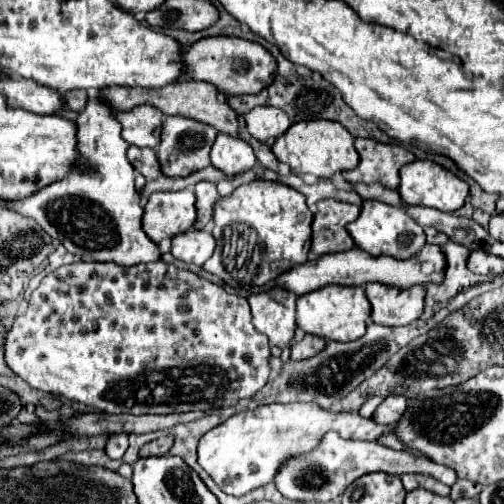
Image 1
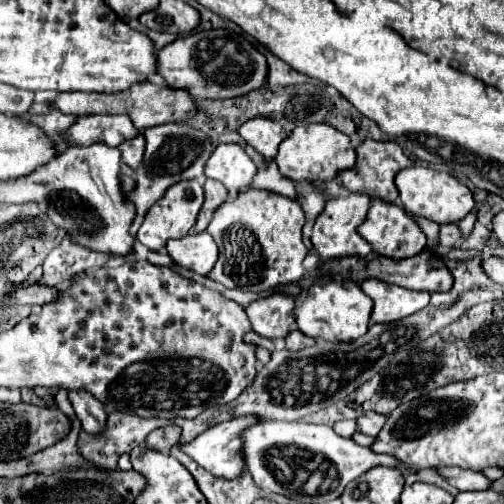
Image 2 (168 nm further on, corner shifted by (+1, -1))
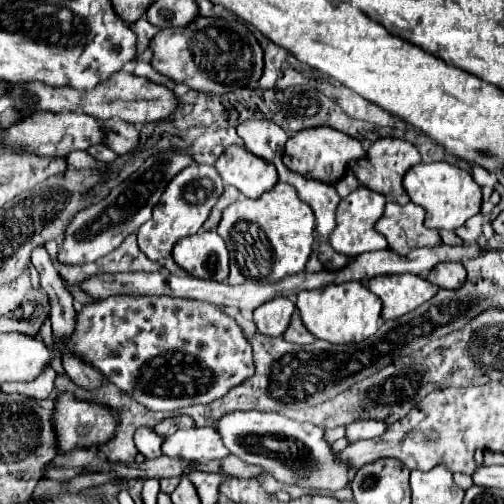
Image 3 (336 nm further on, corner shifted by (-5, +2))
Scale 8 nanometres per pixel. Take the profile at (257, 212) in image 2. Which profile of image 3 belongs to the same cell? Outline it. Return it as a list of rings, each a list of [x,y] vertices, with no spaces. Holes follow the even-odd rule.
[[[277,182],[273,190],[263,198],[251,202],[241,198],[223,210],[223,218],[217,226],[219,236],[225,240],[231,256],[229,284],[255,284],[255,282],[279,282],[285,276],[305,270],[305,264],[313,248],[313,210],[301,202],[295,186]]]

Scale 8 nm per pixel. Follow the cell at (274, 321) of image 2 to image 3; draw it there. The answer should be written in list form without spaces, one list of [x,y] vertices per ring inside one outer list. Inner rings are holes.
[[[273,298],[259,306],[253,312],[253,322],[259,334],[281,336],[287,330],[287,322],[295,310],[295,304],[289,298]]]

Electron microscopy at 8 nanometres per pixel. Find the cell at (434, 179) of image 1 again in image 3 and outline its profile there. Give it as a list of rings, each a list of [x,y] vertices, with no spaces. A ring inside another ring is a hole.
[[[431,162],[413,166],[403,180],[403,186],[411,198],[411,202],[423,206],[427,210],[425,226],[435,230],[455,230],[463,226],[471,216],[475,216],[481,208],[481,186],[473,180],[473,176],[449,162]]]

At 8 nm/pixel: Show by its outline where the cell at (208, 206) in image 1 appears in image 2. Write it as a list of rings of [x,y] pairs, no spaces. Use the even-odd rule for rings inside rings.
[[[205,179],[203,189],[205,189],[205,203],[203,203],[201,211],[199,211],[199,217],[197,217],[197,223],[195,223],[195,231],[205,231],[207,225],[209,225],[209,221],[211,221],[213,211],[223,201],[227,201],[227,189],[219,181]]]

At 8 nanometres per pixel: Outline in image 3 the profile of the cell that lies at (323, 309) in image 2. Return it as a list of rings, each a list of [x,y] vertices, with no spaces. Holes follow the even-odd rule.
[[[363,282],[327,284],[315,290],[301,290],[297,294],[297,310],[305,328],[321,340],[331,344],[351,344],[373,336],[381,324],[381,300],[371,294]]]

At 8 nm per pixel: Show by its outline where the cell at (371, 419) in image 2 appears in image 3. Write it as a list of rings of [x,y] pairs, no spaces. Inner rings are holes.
[[[355,422],[353,426],[345,428],[345,438],[349,442],[357,442],[357,440],[377,438],[383,432],[385,432],[385,424],[383,422]]]

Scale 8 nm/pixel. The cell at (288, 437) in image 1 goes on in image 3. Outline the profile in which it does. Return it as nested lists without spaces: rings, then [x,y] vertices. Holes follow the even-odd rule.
[[[193,426],[189,430],[177,430],[173,436],[167,436],[163,442],[163,454],[193,462],[209,462],[225,458],[229,450],[223,446],[213,426]]]

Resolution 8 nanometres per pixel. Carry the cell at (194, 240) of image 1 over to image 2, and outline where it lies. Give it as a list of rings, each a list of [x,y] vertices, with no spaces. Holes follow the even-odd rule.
[[[207,231],[189,233],[181,239],[169,239],[167,251],[177,265],[199,275],[207,275],[217,261],[217,245]]]

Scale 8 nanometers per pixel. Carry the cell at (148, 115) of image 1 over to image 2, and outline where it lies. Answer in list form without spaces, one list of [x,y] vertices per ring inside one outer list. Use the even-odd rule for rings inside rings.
[[[83,115],[65,131],[71,145],[105,141],[117,147],[137,135],[141,135],[141,129],[133,125],[129,115]]]

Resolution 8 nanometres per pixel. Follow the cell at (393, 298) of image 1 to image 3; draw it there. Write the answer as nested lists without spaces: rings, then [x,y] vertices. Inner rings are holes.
[[[393,274],[393,276],[375,276],[369,280],[369,290],[383,300],[383,320],[395,320],[423,302],[431,300],[439,286],[423,280],[415,274]]]

